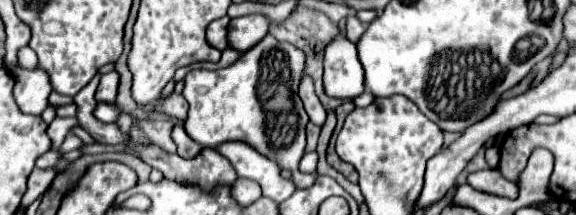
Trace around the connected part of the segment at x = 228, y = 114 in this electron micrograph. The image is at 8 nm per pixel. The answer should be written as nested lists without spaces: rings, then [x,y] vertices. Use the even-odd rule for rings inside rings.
[[[272,34],[242,54],[224,70],[194,70],[186,74],[184,98],[190,104],[186,118],[186,134],[202,148],[218,148],[224,142],[236,140],[256,148],[262,156],[276,160],[282,170],[296,172],[306,148],[308,114],[298,96],[298,84],[304,74],[304,52],[292,44],[278,42]],[[280,90],[286,90],[286,110],[282,110]],[[264,102],[278,106],[272,116],[266,116]]]

